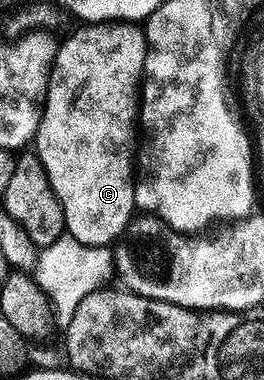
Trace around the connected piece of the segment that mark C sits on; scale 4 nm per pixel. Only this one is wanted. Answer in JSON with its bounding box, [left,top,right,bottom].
[33,22,147,247]

